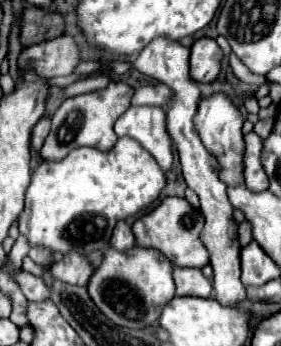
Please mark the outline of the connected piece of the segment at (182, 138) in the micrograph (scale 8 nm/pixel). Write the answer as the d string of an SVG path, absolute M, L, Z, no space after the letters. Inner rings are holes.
M155 38L149 42L137 56L135 68L149 76L155 78L157 82L169 86L173 90L173 98L165 106L167 114L167 132L179 152L181 168L183 168L183 178L191 190L197 192L201 200L201 212L205 214L205 228L201 232L201 240L209 250L211 266L213 266L213 290L217 302L223 306L239 306L247 298L247 290L239 280L241 268L239 268L239 242L237 242L237 224L233 222L233 208L227 198L227 184L219 176L219 166L217 160L205 150L201 144L201 138L195 130L193 116L197 114L197 106L201 100L201 90L197 82L189 74L189 50L181 46L179 42L173 42L169 38Z

